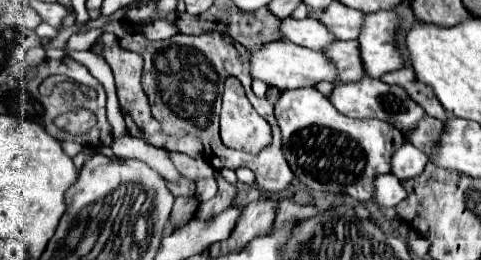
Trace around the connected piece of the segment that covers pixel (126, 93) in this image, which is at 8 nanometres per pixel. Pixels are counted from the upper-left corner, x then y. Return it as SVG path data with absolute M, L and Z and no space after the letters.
M103 33L101 35L101 43L103 43L103 59L109 63L109 67L113 69L115 75L115 83L117 83L117 97L119 97L119 105L127 123L127 131L133 137L143 137L147 139L151 145L167 149L167 151L181 151L187 153L195 159L203 157L203 147L197 139L183 139L183 137L165 137L165 133L159 127L159 121L151 115L149 111L149 101L143 87L141 87L141 73L143 73L143 59L139 57L139 53L133 51L125 51L119 47L119 41L113 33Z

